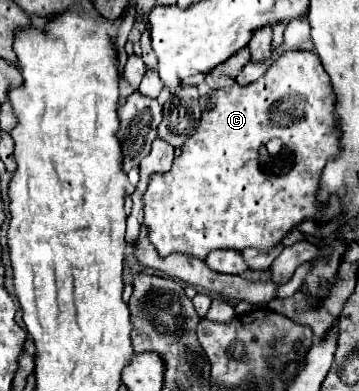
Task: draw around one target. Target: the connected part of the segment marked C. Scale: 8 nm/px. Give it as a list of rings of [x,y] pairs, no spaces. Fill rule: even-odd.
[[[286,51],[254,83],[246,87],[234,83],[226,89],[210,91],[210,97],[216,107],[204,111],[198,131],[184,143],[182,155],[174,159],[172,169],[162,175],[152,175],[144,193],[148,237],[162,257],[170,253],[188,253],[206,259],[214,249],[242,251],[246,247],[270,251],[304,219],[316,219],[322,213],[326,213],[328,219],[338,215],[340,205],[336,199],[330,201],[326,211],[318,211],[314,199],[328,157],[334,157],[340,151],[340,133],[334,127],[334,93],[314,51]],[[274,137],[278,137],[284,147],[268,161],[260,161],[260,149]]]

